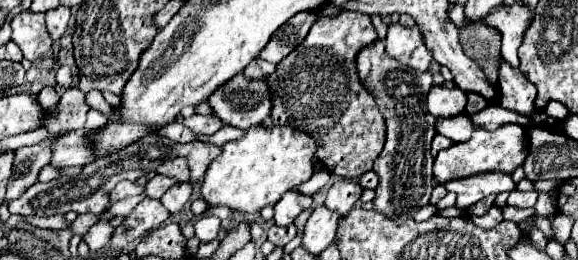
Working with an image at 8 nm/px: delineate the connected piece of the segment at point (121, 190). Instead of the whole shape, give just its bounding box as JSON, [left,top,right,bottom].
[108,181,144,207]

